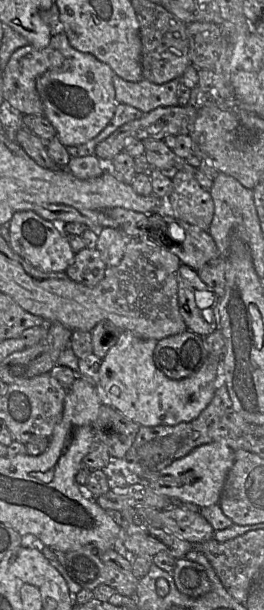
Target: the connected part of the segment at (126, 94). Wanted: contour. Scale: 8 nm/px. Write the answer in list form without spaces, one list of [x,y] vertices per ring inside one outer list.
[[[114,74],[113,84],[117,102],[134,107],[143,114],[159,107],[178,106],[177,87],[181,84],[181,78],[158,85],[145,79],[130,82]]]

